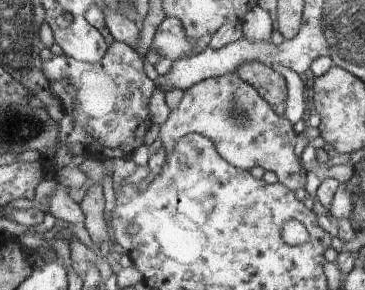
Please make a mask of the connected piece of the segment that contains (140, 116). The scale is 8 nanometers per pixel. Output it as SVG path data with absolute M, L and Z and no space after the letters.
M114 40L107 48L106 56L101 61L92 63L66 53L59 56L43 55L41 71L49 81L49 88L53 90L55 97L62 102L64 116L60 121L60 141L67 145L82 143L93 151L100 151L103 157L108 159L115 157L129 159L131 153L145 143L145 135L153 125L149 103L155 88L157 89L157 83L145 73L143 57L139 57L137 51L130 45Z

